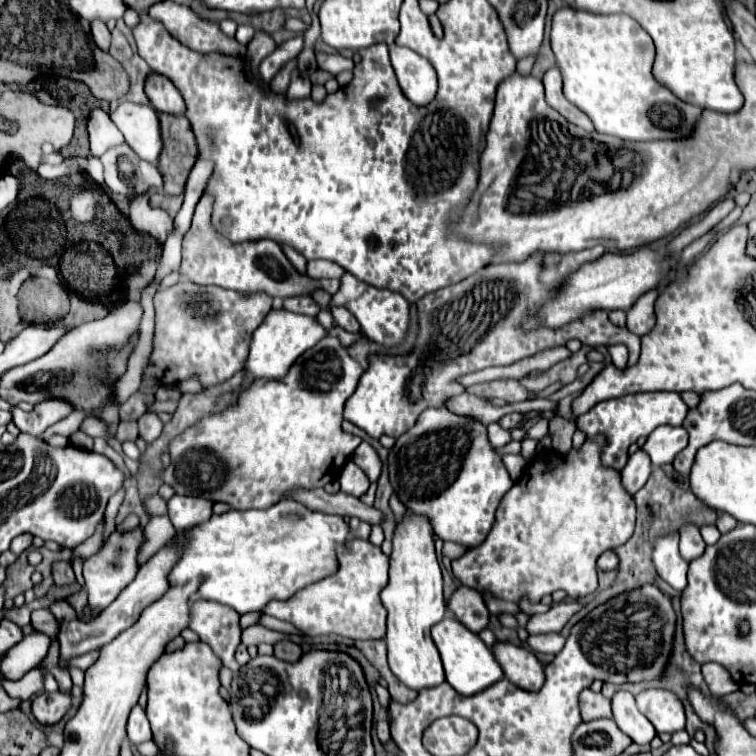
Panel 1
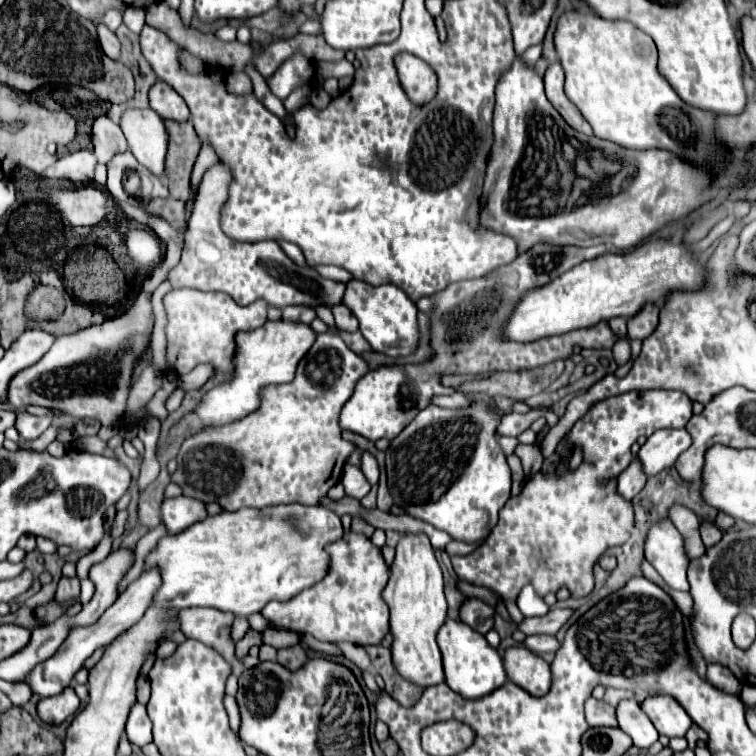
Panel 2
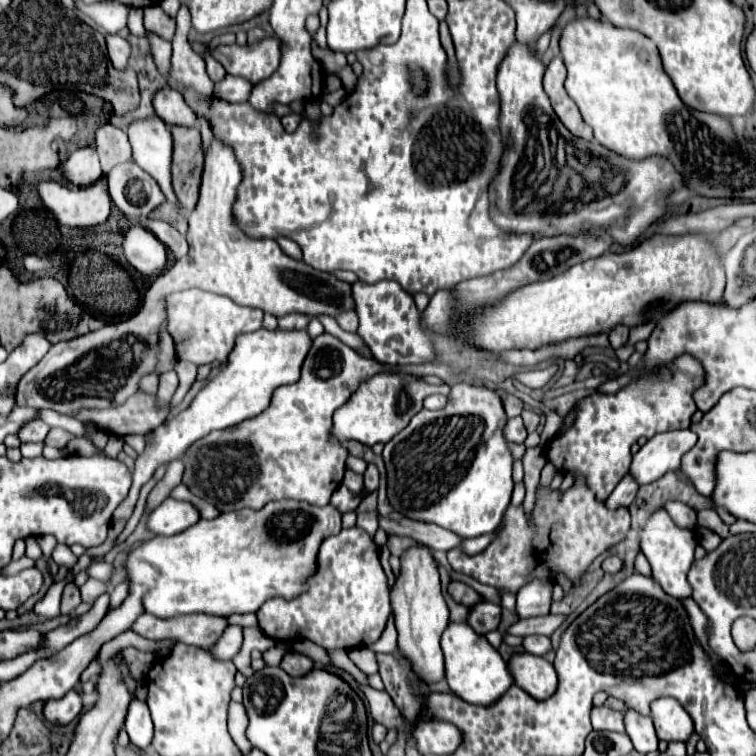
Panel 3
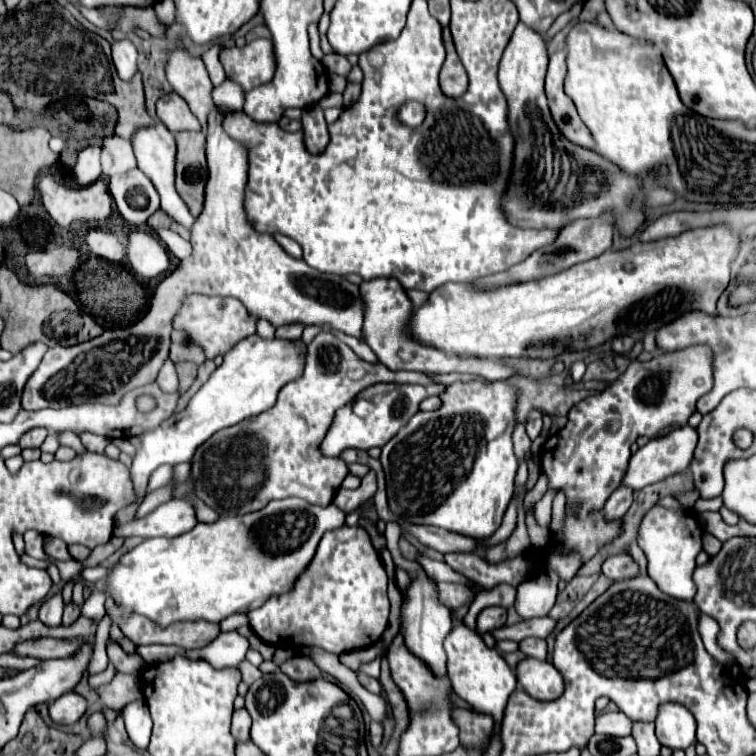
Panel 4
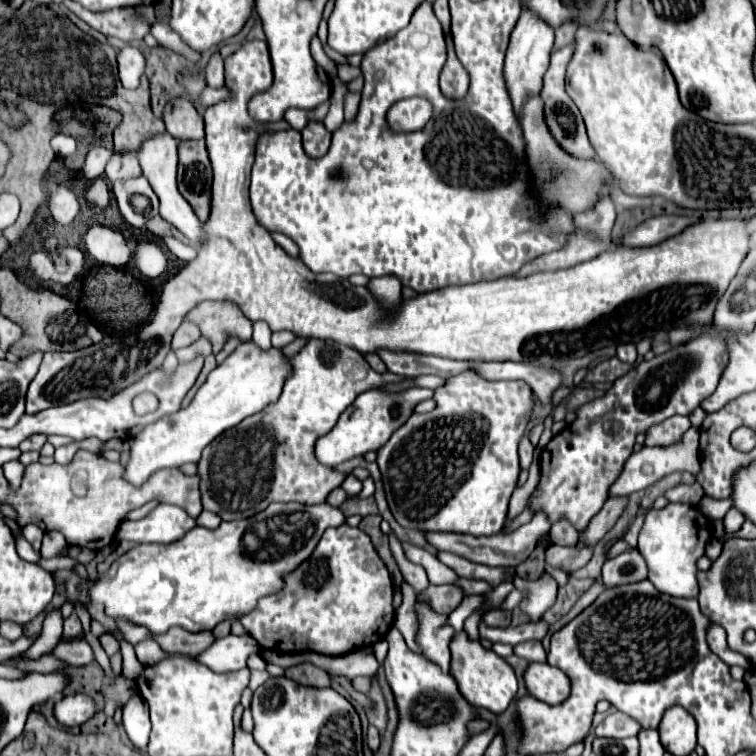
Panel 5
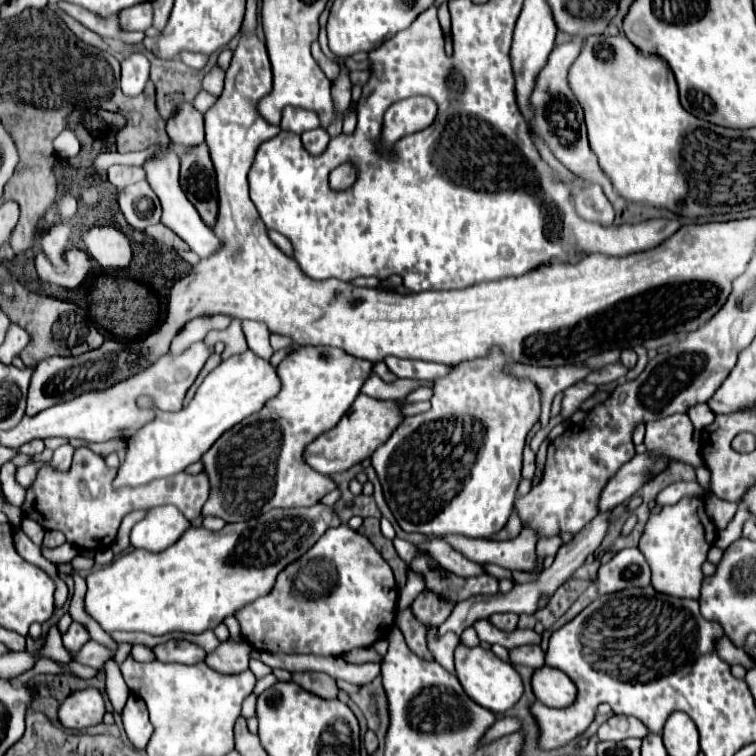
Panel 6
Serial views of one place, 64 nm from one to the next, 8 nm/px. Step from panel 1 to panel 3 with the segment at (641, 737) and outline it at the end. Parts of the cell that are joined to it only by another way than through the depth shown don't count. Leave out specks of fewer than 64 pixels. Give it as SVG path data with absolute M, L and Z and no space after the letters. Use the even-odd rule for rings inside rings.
M626 708L624 710L624 728L626 728L626 734L630 736L634 748L640 754L658 750L658 738L656 738L654 724L652 724L650 716L642 716L642 714Z

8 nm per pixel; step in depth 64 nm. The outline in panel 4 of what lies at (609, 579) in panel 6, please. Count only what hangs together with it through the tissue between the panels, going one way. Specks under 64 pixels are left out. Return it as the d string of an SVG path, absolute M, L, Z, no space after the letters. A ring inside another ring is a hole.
M618 554L618 556L610 556L606 558L606 562L602 564L602 572L618 582L618 580L626 580L626 578L634 578L638 576L638 566L636 562L632 560L632 556L628 554Z

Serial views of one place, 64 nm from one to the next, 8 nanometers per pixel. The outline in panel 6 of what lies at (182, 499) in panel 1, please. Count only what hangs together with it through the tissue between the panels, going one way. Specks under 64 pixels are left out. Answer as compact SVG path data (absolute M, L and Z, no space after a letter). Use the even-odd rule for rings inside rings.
M172 506L150 508L146 518L132 526L130 542L134 548L160 552L172 546L190 526L192 526L190 520L186 520L178 508Z

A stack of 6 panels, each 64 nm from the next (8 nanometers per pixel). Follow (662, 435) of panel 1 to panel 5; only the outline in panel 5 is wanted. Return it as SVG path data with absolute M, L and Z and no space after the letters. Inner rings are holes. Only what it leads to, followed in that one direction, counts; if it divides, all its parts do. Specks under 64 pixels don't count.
M690 428L688 432L682 434L682 438L676 444L670 446L644 446L640 452L634 452L620 478L614 482L614 486L610 488L610 496L630 496L632 492L644 490L650 484L654 484L656 480L672 474L672 472L692 472L698 474L700 470L700 462L698 462L698 430Z

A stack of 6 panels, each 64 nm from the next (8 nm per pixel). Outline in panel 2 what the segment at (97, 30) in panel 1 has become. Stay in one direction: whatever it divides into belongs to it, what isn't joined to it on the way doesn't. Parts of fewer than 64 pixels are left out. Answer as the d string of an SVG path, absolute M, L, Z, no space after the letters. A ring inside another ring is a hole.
M98 24L96 30L98 30L98 40L100 40L102 50L104 50L110 58L116 58L116 60L118 60L118 54L120 54L120 40L116 38L116 34L110 32L104 24Z

